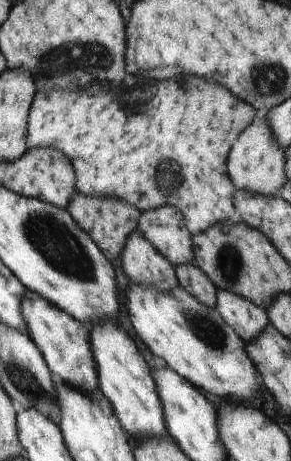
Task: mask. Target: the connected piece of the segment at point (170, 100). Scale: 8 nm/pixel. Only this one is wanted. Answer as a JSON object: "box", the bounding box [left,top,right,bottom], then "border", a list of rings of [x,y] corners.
{"box":[28,75,254,235],"border":[[[130,75],[122,87],[126,89],[94,95],[80,91],[37,91],[29,111],[28,149],[54,147],[56,151],[70,155],[70,159],[74,159],[74,168],[78,167],[77,191],[84,195],[124,199],[138,207],[141,213],[164,205],[176,207],[184,215],[191,235],[202,233],[222,221],[226,226],[241,221],[232,205],[234,185],[226,173],[226,157],[240,131],[254,121],[254,107],[236,99],[228,89],[224,91],[222,85],[200,77],[178,83]]]}

